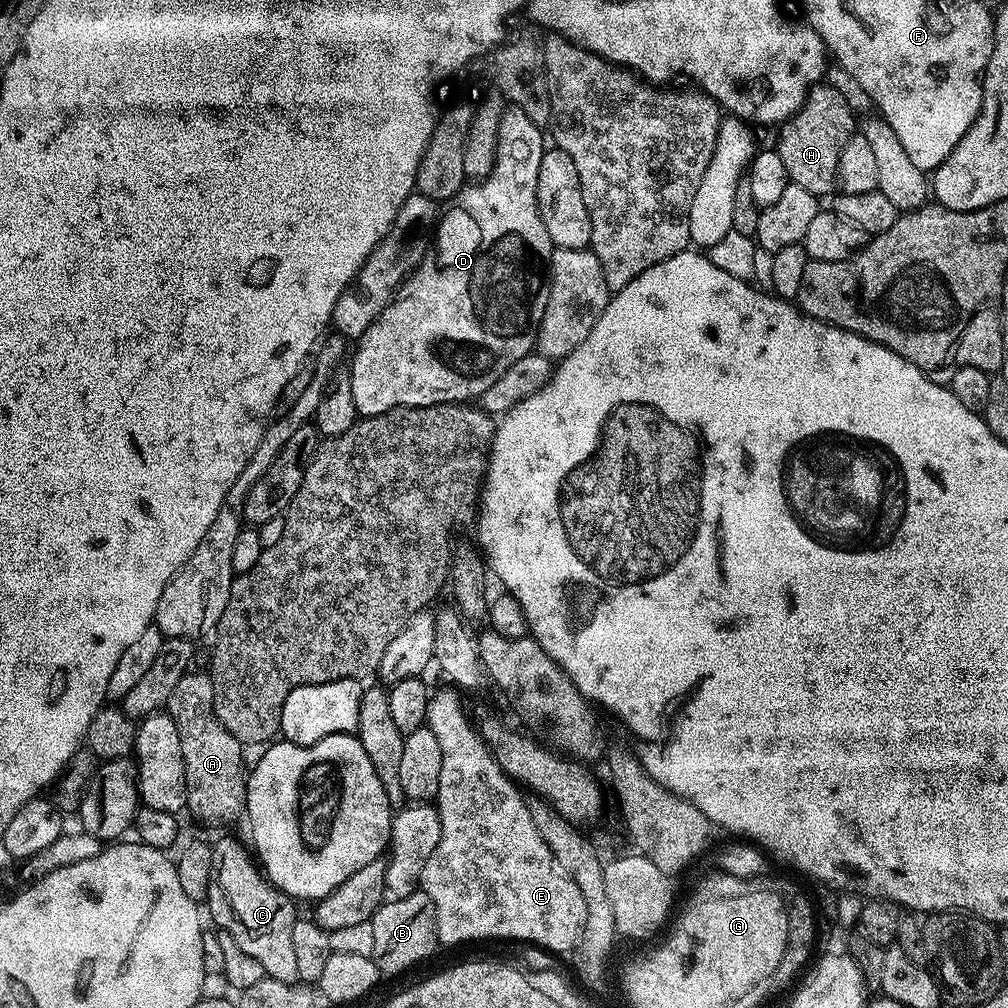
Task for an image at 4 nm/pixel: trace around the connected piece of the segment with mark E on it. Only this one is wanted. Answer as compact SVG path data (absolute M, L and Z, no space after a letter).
M451 687L444 688L441 692L433 691L428 698L428 718L426 726L438 738L438 747L442 749L442 775L438 778L438 794L434 801L434 807L440 819L440 837L438 846L434 846L434 854L426 858L426 866L422 870L420 888L434 902L436 911L436 938L441 945L444 944L464 944L467 940L529 940L532 944L541 944L544 948L549 948L552 952L571 953L576 945L580 943L580 935L586 922L586 904L582 902L582 894L578 891L578 886L558 866L554 854L550 854L550 846L542 842L542 834L538 834L538 829L534 827L534 821L530 818L528 801L522 795L521 789L517 787L511 776L498 766L498 762L492 757L492 752L488 748L488 743L481 738L479 731L468 721L468 712L464 709L464 704L460 701L461 693Z

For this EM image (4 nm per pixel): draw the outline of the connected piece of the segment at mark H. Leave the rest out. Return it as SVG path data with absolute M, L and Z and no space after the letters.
M821 82L809 88L808 97L804 100L803 106L789 120L779 125L780 141L774 144L774 150L782 158L782 163L786 165L789 181L802 186L802 190L810 190L810 194L814 194L817 198L824 198L824 195L827 197L837 187L838 158L842 154L842 146L846 146L846 142L857 131L858 120L855 119L857 117L850 106L846 104L845 99L838 94L838 90L832 89L828 83Z

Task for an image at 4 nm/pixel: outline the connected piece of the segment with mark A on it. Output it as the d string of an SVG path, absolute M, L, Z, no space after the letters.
M190 670L174 686L168 699L166 715L178 726L182 742L184 781L188 791L187 811L200 824L208 828L224 828L241 819L246 808L248 778L243 748L238 738L218 722L214 710L214 688L207 671Z

